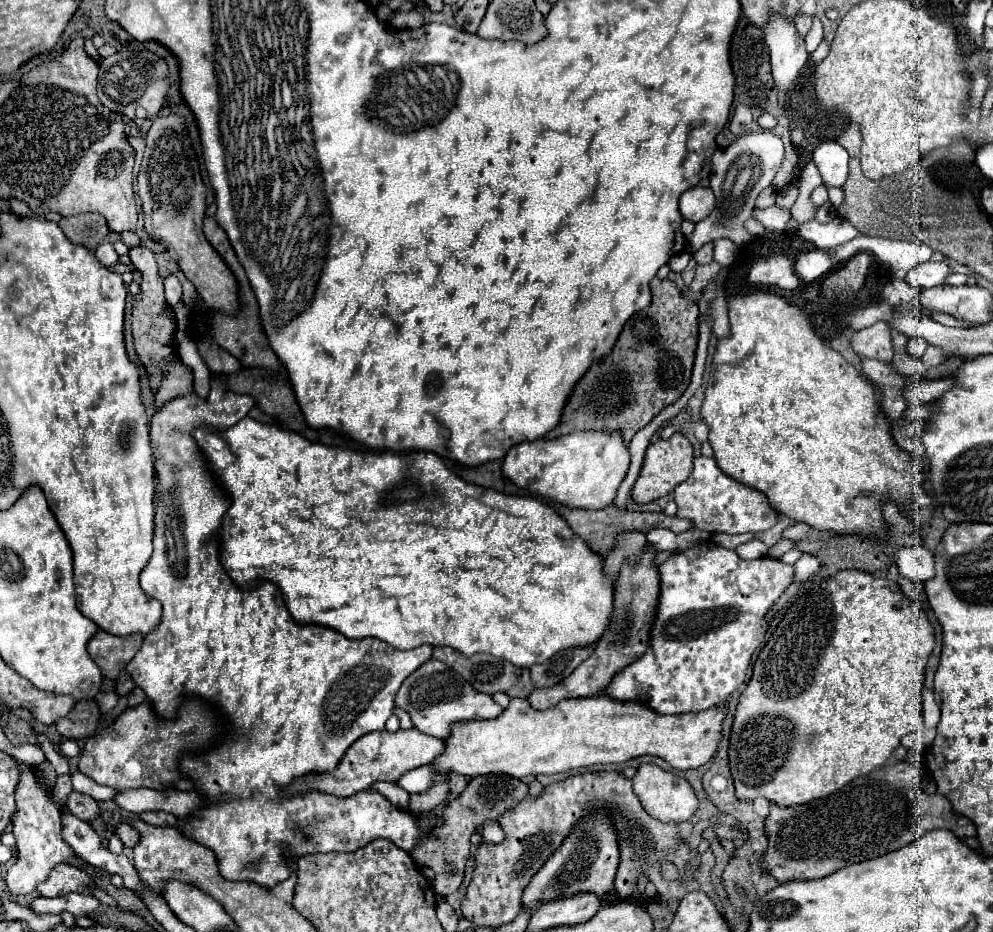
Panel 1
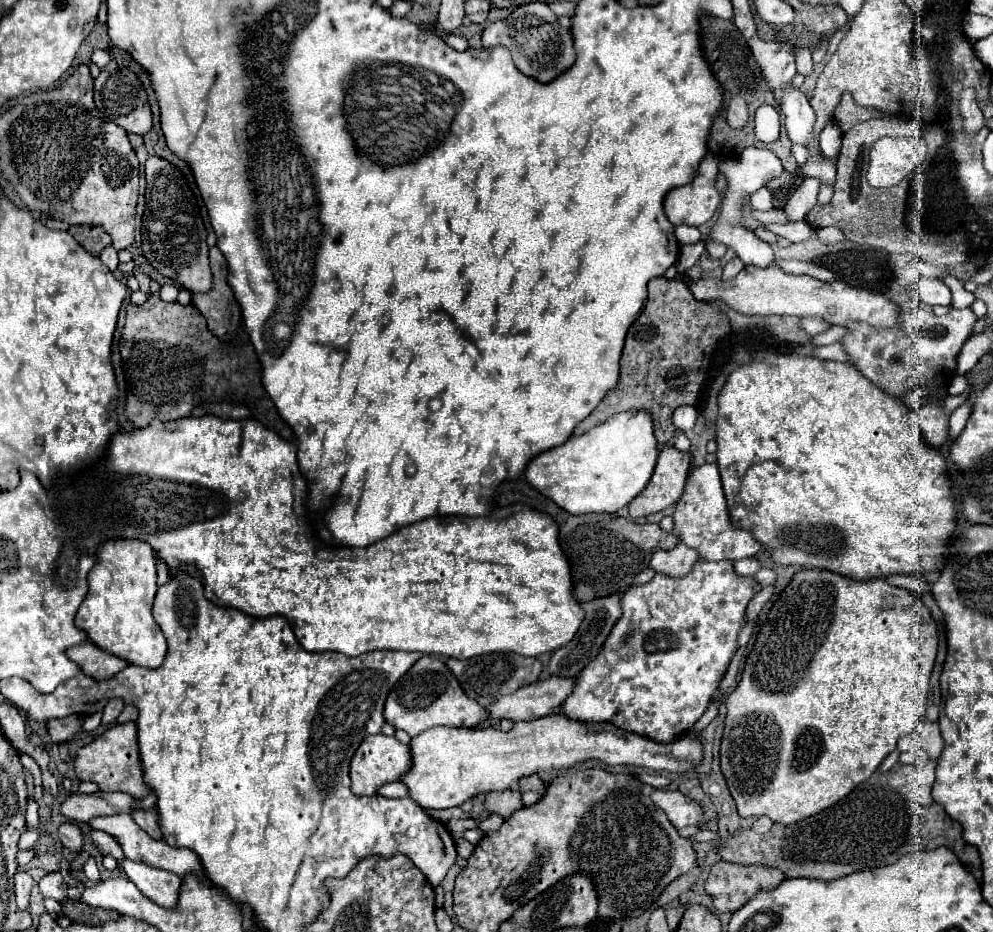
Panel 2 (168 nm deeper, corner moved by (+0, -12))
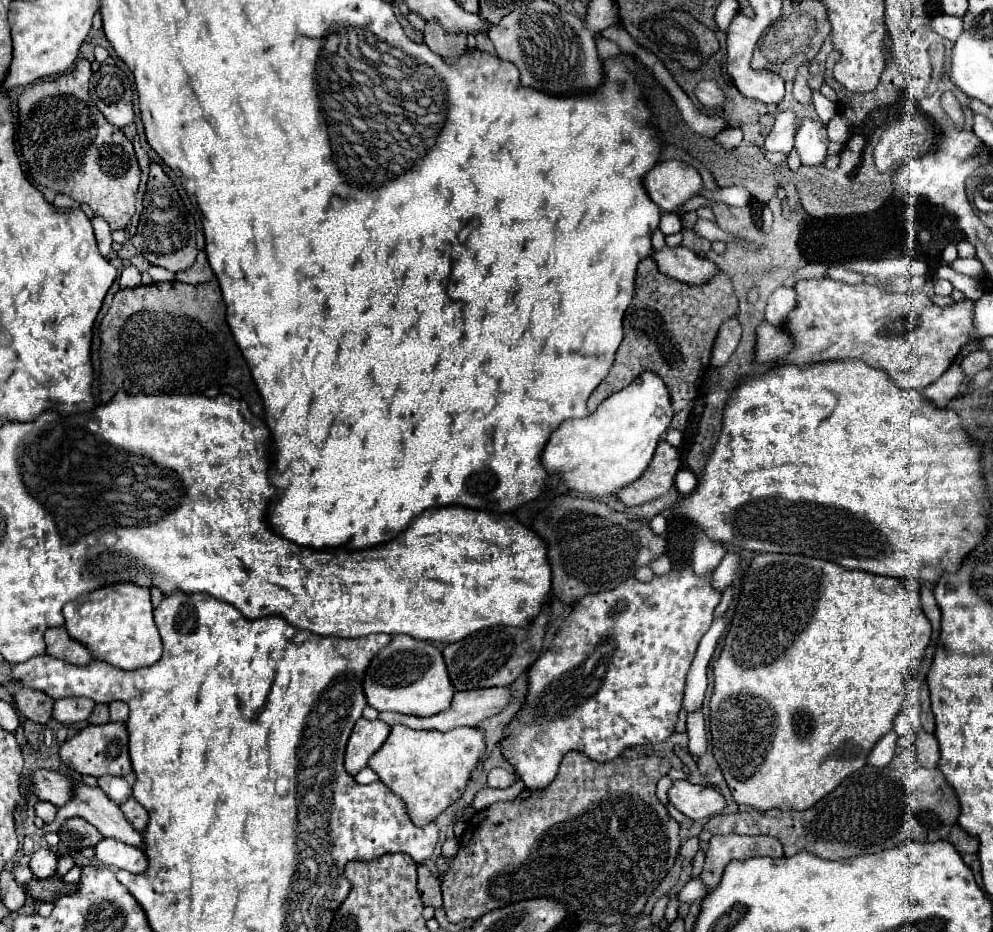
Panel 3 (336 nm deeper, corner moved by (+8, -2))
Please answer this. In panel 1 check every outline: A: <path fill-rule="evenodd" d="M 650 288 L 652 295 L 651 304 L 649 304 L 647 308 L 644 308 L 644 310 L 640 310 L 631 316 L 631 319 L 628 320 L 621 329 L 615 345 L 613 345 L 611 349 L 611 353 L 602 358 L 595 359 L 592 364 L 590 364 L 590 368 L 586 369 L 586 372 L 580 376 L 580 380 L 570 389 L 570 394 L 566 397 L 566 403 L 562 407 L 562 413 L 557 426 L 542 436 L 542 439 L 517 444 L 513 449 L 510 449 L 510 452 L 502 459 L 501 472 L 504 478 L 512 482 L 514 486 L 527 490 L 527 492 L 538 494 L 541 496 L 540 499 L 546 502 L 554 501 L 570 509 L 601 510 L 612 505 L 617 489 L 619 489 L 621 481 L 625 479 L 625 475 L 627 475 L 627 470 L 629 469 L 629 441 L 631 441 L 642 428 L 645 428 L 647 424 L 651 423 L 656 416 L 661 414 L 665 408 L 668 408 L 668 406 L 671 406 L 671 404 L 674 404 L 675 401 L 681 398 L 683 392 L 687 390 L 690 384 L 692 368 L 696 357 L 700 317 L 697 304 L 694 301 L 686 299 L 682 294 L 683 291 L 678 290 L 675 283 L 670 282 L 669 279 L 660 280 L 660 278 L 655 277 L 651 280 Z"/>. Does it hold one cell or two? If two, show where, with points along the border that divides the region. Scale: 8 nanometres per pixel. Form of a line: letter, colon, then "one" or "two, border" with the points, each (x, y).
A: two, border (542, 439), (558, 437), (576, 430), (600, 430), (610, 433), (618, 431), (627, 445)

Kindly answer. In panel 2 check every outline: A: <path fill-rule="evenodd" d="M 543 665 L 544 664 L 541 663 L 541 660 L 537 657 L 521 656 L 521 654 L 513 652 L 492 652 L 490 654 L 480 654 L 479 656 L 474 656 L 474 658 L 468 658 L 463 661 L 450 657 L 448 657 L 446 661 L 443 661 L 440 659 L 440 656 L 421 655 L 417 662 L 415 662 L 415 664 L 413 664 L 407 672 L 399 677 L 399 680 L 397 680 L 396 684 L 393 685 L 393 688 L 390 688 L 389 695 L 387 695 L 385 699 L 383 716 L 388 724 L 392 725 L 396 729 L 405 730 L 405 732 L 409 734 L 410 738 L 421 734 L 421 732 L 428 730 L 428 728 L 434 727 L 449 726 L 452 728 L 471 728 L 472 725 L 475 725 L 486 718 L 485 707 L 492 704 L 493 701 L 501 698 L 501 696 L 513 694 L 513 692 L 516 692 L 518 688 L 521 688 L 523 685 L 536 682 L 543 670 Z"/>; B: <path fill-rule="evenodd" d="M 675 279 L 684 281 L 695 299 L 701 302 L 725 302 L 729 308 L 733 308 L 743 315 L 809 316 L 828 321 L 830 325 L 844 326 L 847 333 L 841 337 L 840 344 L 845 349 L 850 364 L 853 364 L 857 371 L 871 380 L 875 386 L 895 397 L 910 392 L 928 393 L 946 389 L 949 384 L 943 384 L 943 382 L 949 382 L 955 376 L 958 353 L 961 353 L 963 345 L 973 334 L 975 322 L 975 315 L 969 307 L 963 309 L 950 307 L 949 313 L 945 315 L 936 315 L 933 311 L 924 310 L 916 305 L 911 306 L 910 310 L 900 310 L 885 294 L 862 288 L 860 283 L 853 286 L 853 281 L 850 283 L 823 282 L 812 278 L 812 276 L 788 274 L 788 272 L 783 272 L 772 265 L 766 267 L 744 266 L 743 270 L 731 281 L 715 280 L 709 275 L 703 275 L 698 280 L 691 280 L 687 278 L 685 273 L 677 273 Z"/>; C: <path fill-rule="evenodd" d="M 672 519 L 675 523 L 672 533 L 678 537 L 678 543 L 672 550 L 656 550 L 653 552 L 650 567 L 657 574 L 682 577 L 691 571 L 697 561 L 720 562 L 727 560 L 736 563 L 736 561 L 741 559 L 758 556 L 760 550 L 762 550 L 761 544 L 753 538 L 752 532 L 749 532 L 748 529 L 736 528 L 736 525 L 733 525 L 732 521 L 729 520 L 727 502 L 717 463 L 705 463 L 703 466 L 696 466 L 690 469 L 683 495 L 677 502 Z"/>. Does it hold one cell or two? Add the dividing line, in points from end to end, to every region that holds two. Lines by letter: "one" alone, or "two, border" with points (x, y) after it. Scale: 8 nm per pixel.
A: two, border (446, 661), (445, 664), (464, 693), (484, 707)
B: two, border (900, 310), (893, 326), (874, 327), (864, 321), (852, 319), (843, 325)
C: two, border (678, 541), (682, 541), (692, 547), (700, 560)

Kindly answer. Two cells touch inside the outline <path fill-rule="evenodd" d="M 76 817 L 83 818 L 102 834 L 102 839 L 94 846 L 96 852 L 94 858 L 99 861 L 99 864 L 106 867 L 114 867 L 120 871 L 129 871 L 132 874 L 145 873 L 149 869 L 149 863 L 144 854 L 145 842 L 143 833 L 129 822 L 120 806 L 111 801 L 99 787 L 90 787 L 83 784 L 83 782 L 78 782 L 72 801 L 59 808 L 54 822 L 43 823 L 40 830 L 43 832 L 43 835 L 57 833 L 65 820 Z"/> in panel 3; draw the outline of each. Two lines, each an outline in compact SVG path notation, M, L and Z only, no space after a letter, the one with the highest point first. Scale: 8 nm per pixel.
M78 782L72 801L58 809L54 822L50 822L49 824L43 823L40 830L43 832L43 835L54 832L57 833L65 820L76 817L83 818L83 820L92 824L92 826L97 828L97 831L101 832L102 837L117 839L121 842L125 842L125 844L129 844L130 846L145 849L143 833L137 830L136 827L129 822L129 819L127 819L125 814L123 814L120 806L111 801L101 788L90 787L83 784L83 782Z
M102 837L94 848L96 852L94 858L106 867L129 871L132 874L145 873L149 869L144 849L105 837Z

